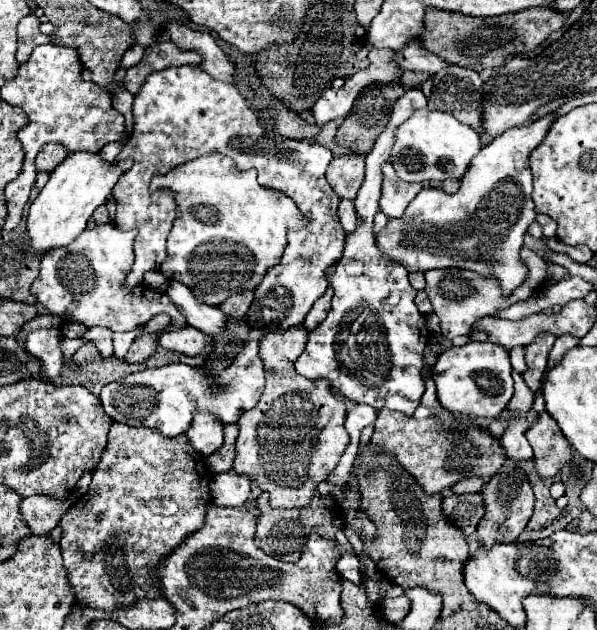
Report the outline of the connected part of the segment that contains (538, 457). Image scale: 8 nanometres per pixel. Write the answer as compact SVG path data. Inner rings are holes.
M544 411L540 419L526 431L526 437L534 449L536 473L542 477L554 477L572 463L572 453L566 437L562 437L556 421Z

